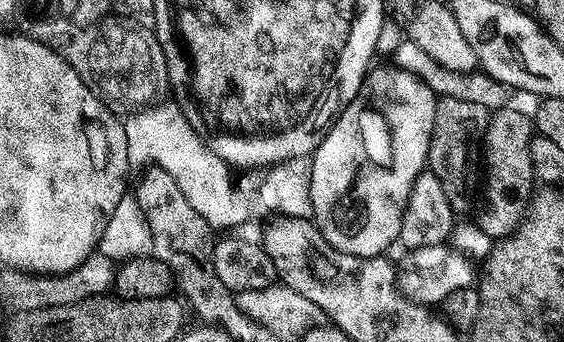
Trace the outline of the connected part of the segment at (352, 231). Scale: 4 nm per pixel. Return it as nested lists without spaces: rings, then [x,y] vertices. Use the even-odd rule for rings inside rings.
[[[374,68],[366,76],[357,97],[337,116],[325,138],[313,150],[309,162],[311,220],[331,247],[356,257],[380,257],[392,241],[400,238],[411,187],[417,176],[426,172],[429,159],[429,140],[438,98],[408,69],[392,68]]]

